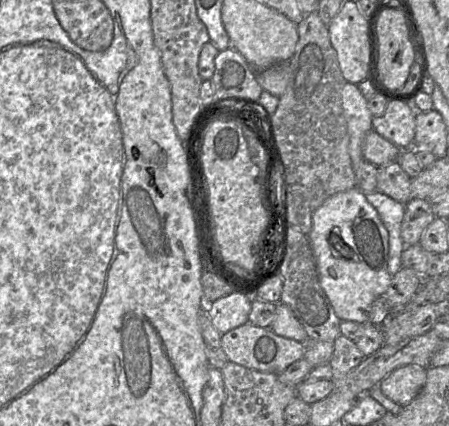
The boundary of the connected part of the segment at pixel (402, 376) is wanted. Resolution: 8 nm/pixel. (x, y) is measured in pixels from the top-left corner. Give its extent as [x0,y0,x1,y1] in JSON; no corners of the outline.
[379,365,425,406]

